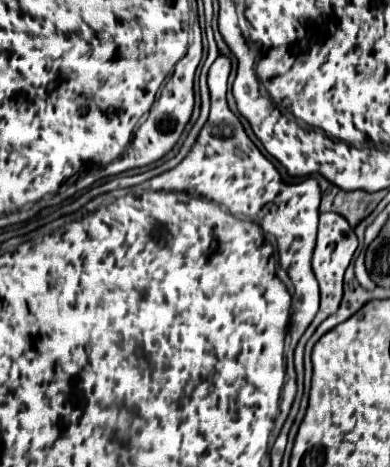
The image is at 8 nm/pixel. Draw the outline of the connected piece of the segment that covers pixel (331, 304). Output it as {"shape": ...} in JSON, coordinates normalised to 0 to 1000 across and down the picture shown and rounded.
{"shape":[[[836,454],[836,458],[821,458],[821,484],[815,484],[815,518],[810,518],[810,531],[805,531],[805,548],[800,548],[800,578],[805,578],[805,591],[821,608],[821,664],[810,672],[810,681],[800,685],[800,694],[790,698],[790,707],[779,711],[779,719],[769,724],[759,749],[754,749],[754,767],[764,767],[764,779],[759,784],[759,801],[764,801],[764,814],[774,814],[779,805],[779,788],[774,788],[774,754],[779,754],[779,737],[785,728],[805,715],[805,707],[815,702],[815,694],[826,685],[836,685],[841,677],[851,677],[867,655],[872,655],[872,642],[877,642],[877,595],[882,595],[882,582],[913,540],[913,527],[918,527],[918,510],[908,501],[908,493],[897,488],[897,480],[887,475],[887,467],[877,467],[872,458],[851,458],[851,454]]]}

